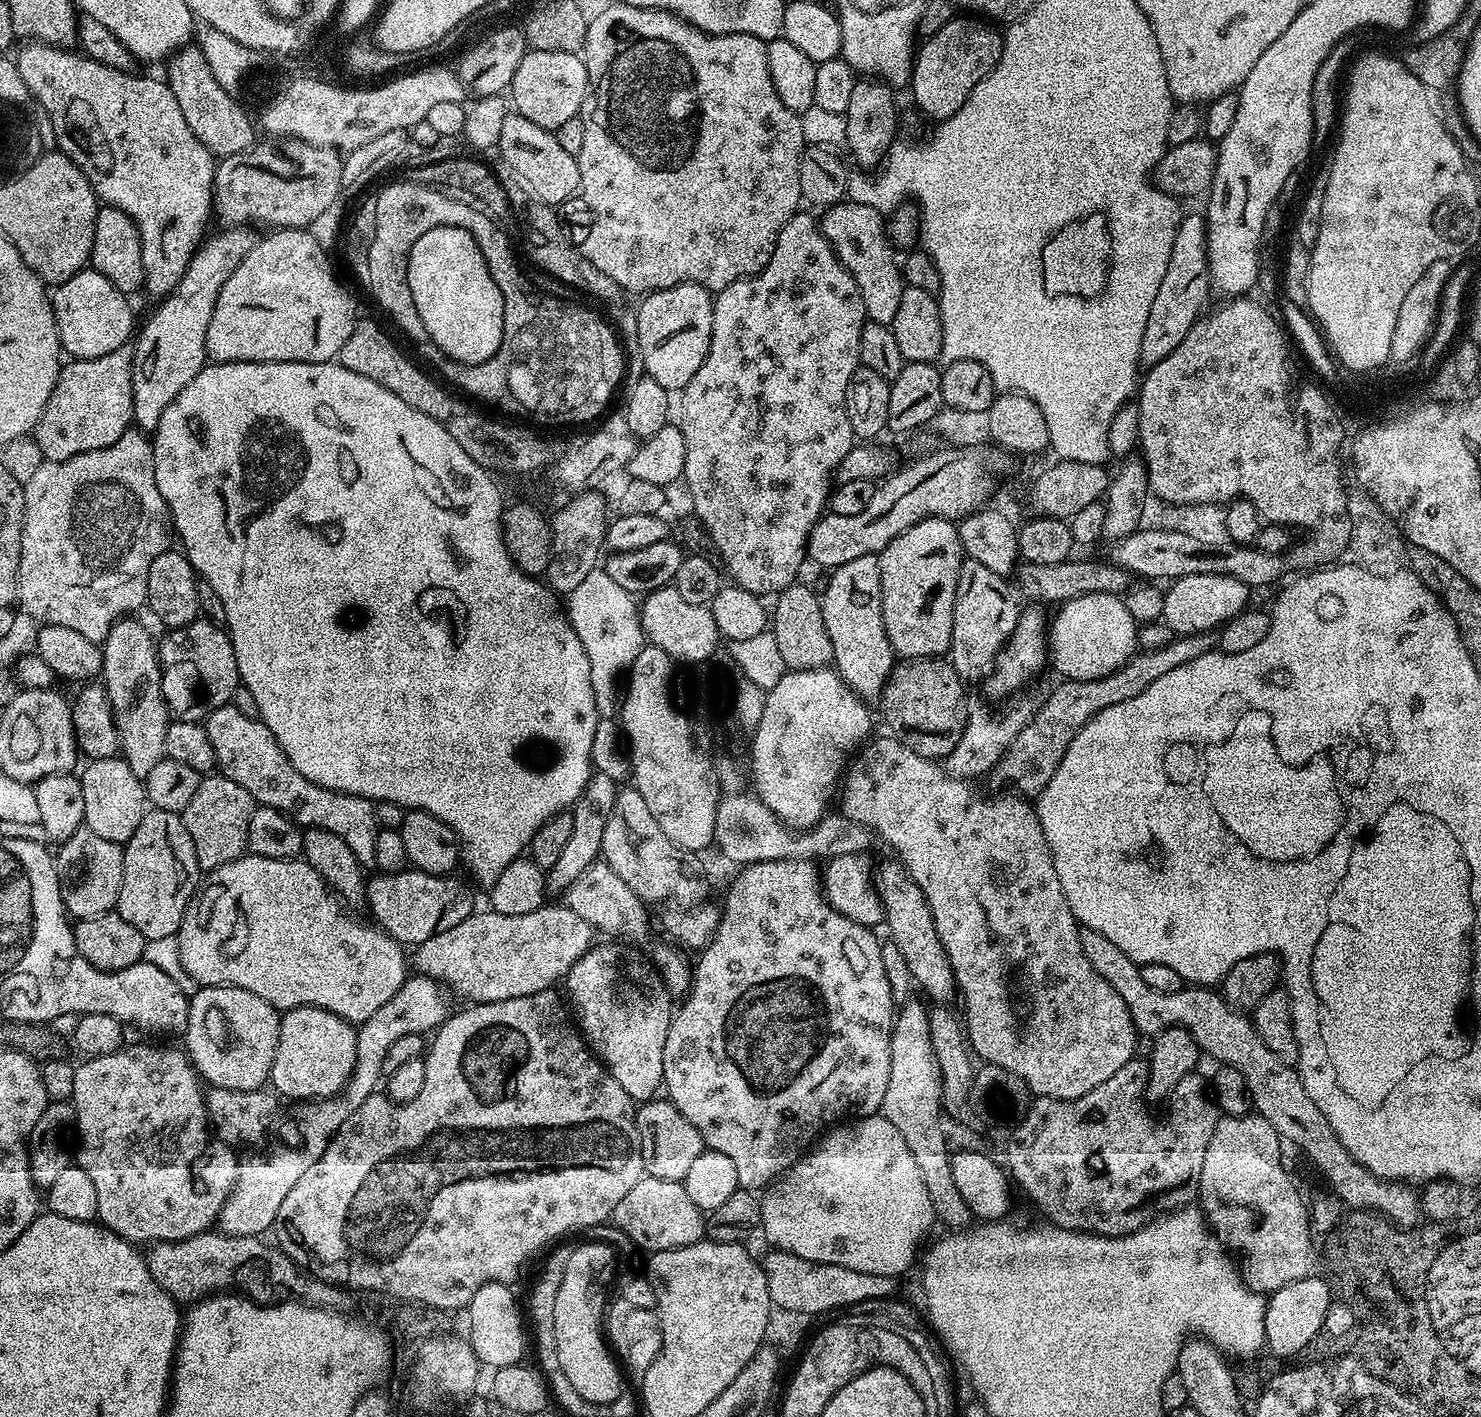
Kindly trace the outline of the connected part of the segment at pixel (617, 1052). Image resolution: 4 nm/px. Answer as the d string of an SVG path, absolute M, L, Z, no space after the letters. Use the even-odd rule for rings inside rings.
M600 942L593 943L592 947L589 948L588 952L586 954L582 954L582 958L578 958L578 962L574 962L574 966L571 968L570 971L568 971L568 975L566 977L566 983L568 983L569 997L567 996L567 999L570 1001L570 1004L571 1004L570 999L572 999L573 1005L571 1004L571 1007L574 1009L574 1012L575 1012L574 1007L576 1007L576 1012L578 1015L580 1015L580 1024L578 1020L578 1031L584 1043L587 1044L589 1048L591 1048L593 1056L595 1056L596 1059L600 1061L603 1067L607 1068L611 1076L613 1076L614 1079L618 1082L618 1086L622 1086L622 1090L626 1090L626 1094L630 1099L632 1099L633 1102L643 1102L646 1100L653 1099L653 1097L655 1097L656 1095L656 1092L662 1087L664 1082L664 1071L662 1070L662 1050L666 1050L666 1034L668 1033L668 1031L670 1030L670 1026L672 1025L672 1017L674 1015L674 1000L673 1000L673 997L670 995L668 989L664 987L664 982L663 980L660 979L659 975L657 975L657 973L653 971L651 967L649 967L650 969L648 969L646 965L640 964L639 958L636 957L634 953L627 952L627 950L624 949L622 945L620 945L623 943L620 943L620 942L604 942L604 943L608 943L608 944L600 944Z

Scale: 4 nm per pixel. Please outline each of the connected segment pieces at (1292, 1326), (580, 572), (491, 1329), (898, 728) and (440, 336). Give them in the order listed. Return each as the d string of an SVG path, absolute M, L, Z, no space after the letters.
M1319 1276L1302 1277L1290 1285L1282 1286L1267 1297L1264 1306L1264 1342L1267 1351L1276 1356L1296 1356L1308 1343L1319 1337L1328 1308L1332 1305L1332 1292Z
M580 490L565 508L551 513L552 557L548 563L546 583L553 592L567 594L572 592L601 563L600 551L605 551L604 536L608 533L608 504L600 490Z
M490 1282L486 1286L482 1286L482 1290L478 1290L478 1294L474 1294L474 1298L470 1298L466 1309L466 1315L468 1315L466 1339L472 1345L472 1353L476 1355L476 1359L480 1361L481 1365L488 1367L489 1364L489 1369L492 1370L514 1366L525 1359L524 1332L526 1336L526 1324L522 1319L521 1305L520 1308L516 1305L516 1296L511 1292L512 1290L509 1285Z
M901 659L884 683L882 697L884 720L892 727L889 728L891 735L910 746L914 754L927 760L943 761L954 746L958 746L958 738L962 738L962 730L970 715L964 688L965 681L960 679L947 659Z
M447 224L434 230L426 230L426 234L422 234L418 242L414 242L408 255L408 285L410 294L414 294L418 318L428 331L427 339L435 347L441 348L450 358L467 364L481 364L495 354L502 342L504 303L502 294L486 266L486 258L467 227Z

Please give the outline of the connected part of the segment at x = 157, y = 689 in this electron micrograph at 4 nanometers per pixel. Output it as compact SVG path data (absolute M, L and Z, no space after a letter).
M121 618L103 642L102 683L112 707L116 731L120 733L122 758L141 778L146 778L166 757L166 730L170 723L168 704L162 694L158 644L136 618Z

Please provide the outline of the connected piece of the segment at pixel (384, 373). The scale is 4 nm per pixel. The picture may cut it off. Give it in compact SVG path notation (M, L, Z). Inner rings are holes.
M357 319L350 338L342 342L338 363L346 370L354 370L354 374L362 374L362 378L370 378L370 382L378 382L378 386L390 390L390 394L402 398L406 406L418 410L418 414L426 414L426 418L447 422L454 415L453 393L439 379L431 380L372 320Z

